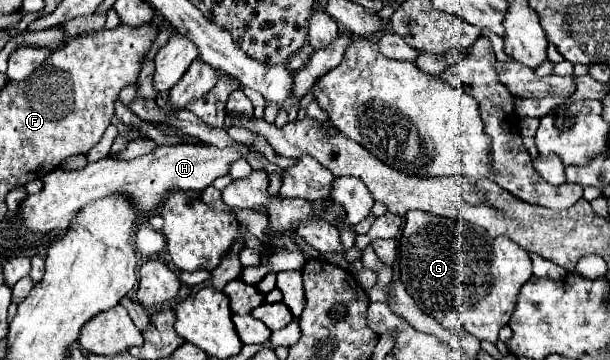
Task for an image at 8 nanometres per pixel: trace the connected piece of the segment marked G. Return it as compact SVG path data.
M420 211L406 213L406 225L400 237L400 281L414 297L416 305L434 317L444 329L454 331L456 323L462 323L462 327L480 341L496 343L500 327L510 321L512 309L516 307L516 293L520 293L520 285L524 285L530 277L530 255L508 237L492 239L484 229L462 219L436 217Z

